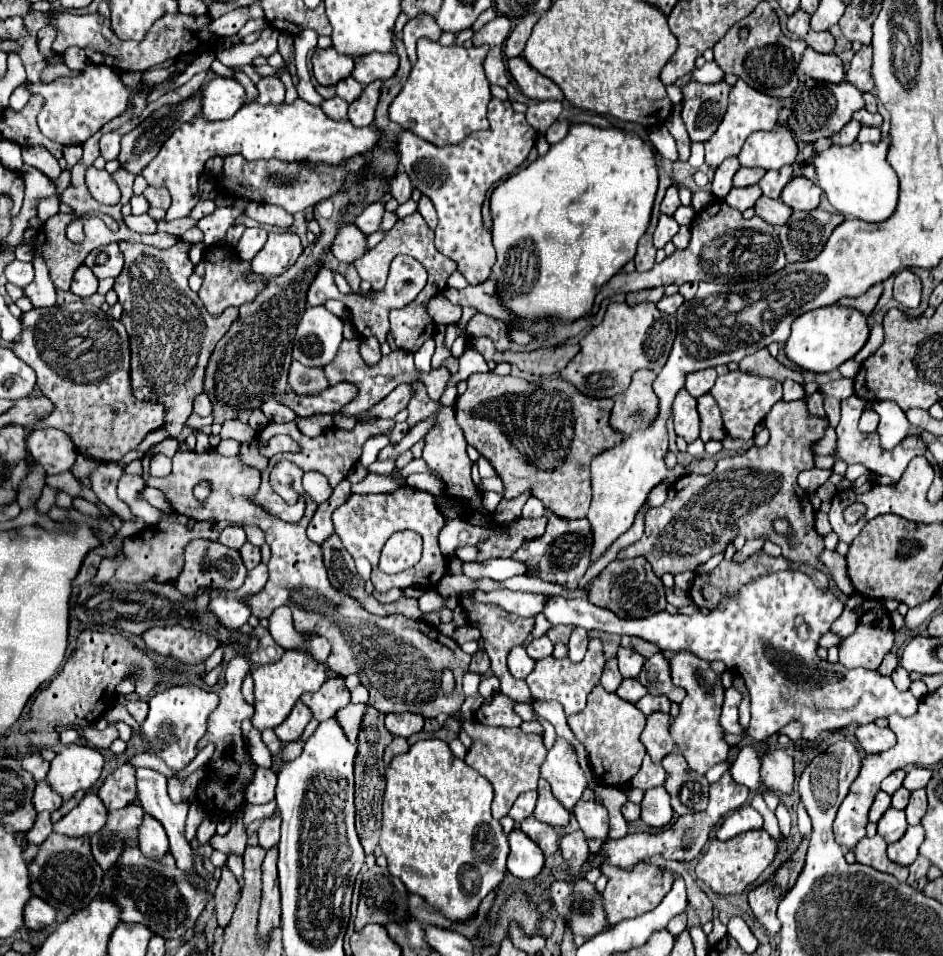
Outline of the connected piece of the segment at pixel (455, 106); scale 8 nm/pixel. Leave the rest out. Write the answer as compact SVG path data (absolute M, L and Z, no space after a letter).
M420 40L418 62L412 66L404 88L390 104L390 120L436 146L454 146L472 132L488 130L486 108L492 94L484 72L486 54L488 46L440 46L432 40Z

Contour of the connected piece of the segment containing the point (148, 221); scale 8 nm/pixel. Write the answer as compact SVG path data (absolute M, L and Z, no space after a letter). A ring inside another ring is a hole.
M130 214L130 216L124 218L124 222L134 232L156 232L156 222L148 214L142 214L142 216L132 216Z

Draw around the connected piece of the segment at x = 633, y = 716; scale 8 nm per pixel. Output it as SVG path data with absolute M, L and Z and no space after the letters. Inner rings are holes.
M598 684L588 694L586 708L580 714L568 716L568 726L586 746L592 770L596 774L594 778L600 786L624 786L638 772L642 758L646 756L646 748L640 742L640 734L646 726L646 716L638 710L636 704L620 698L614 692L606 692Z

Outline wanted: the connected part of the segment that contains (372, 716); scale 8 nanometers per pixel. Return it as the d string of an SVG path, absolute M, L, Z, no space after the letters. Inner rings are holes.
M368 706L364 714L364 728L358 736L358 756L356 756L356 832L360 836L366 854L372 854L378 846L378 832L382 824L382 794L386 786L386 766L382 762L384 748L392 742L392 734L384 726L384 714Z

